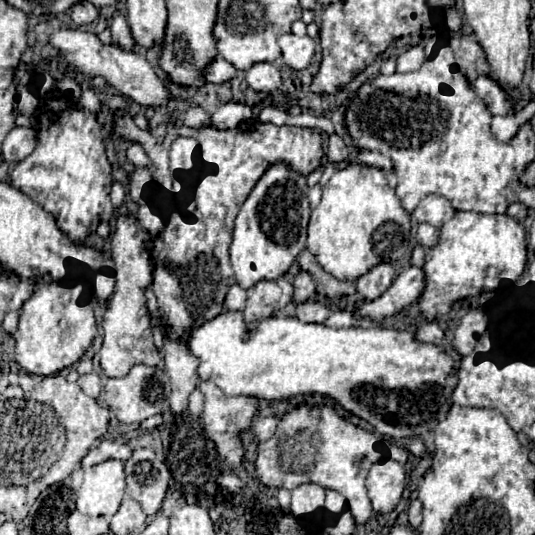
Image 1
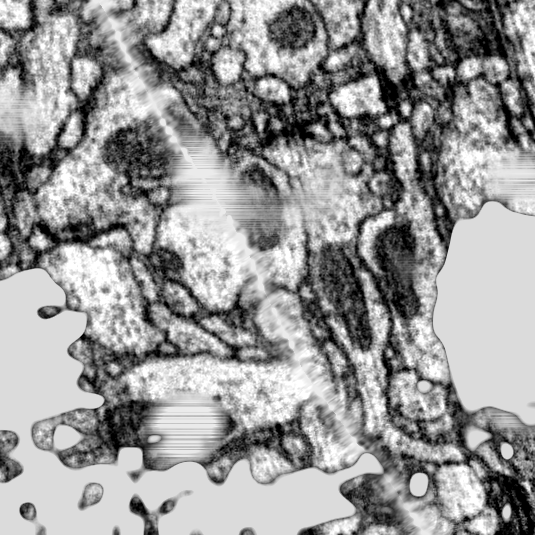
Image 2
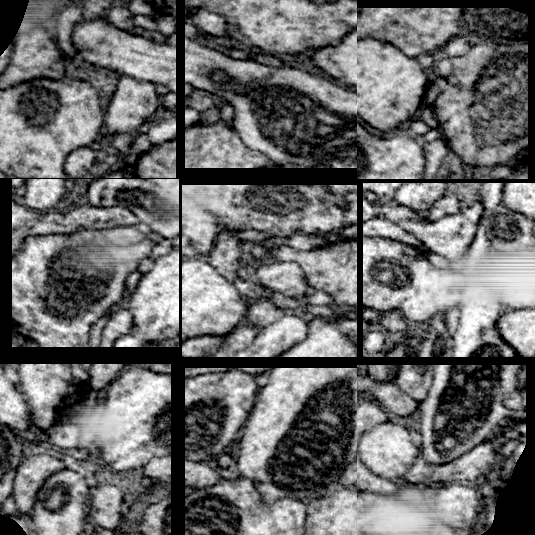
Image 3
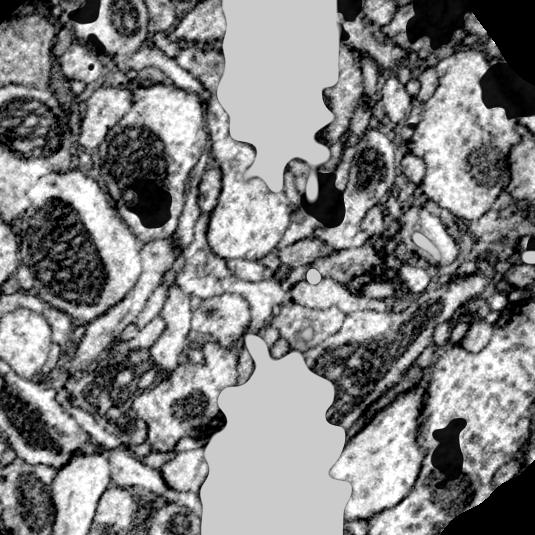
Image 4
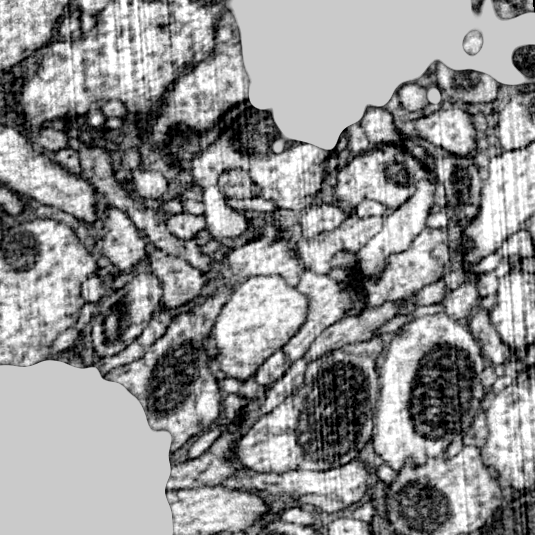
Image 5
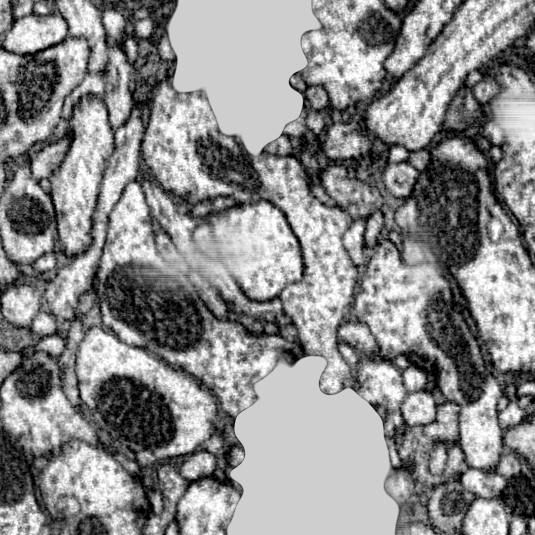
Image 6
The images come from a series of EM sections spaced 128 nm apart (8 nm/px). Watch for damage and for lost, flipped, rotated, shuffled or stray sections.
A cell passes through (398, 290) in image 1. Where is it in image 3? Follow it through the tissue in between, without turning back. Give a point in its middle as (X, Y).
(275, 340)

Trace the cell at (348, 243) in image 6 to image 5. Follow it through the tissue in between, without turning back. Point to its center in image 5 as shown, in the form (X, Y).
(186, 225)

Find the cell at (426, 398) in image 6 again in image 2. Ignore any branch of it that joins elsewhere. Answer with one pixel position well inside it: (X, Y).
(419, 402)

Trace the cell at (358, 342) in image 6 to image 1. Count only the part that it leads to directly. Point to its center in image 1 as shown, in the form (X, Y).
(303, 286)

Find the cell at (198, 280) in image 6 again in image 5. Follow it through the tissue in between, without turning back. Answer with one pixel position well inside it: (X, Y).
(350, 328)

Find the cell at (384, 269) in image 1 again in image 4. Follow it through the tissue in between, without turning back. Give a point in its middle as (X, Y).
(210, 189)

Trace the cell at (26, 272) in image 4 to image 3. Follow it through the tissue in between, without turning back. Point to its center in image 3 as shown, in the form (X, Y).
(353, 473)

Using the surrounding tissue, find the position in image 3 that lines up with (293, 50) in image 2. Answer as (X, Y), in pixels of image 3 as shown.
(54, 125)

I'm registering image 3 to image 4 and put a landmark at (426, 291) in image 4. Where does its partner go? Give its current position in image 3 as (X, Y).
(191, 87)

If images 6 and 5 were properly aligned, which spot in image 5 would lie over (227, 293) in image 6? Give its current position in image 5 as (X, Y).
(304, 340)

